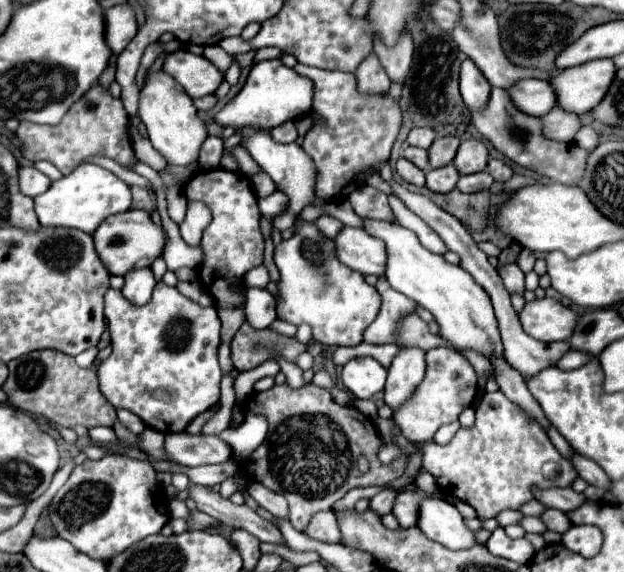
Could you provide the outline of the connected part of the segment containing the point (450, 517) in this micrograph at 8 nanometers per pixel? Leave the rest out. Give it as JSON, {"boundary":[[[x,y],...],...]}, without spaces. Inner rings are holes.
{"boundary":[[[424,500],[420,504],[418,528],[430,538],[452,550],[464,550],[478,544],[476,534],[464,524],[464,518],[446,500]]]}

